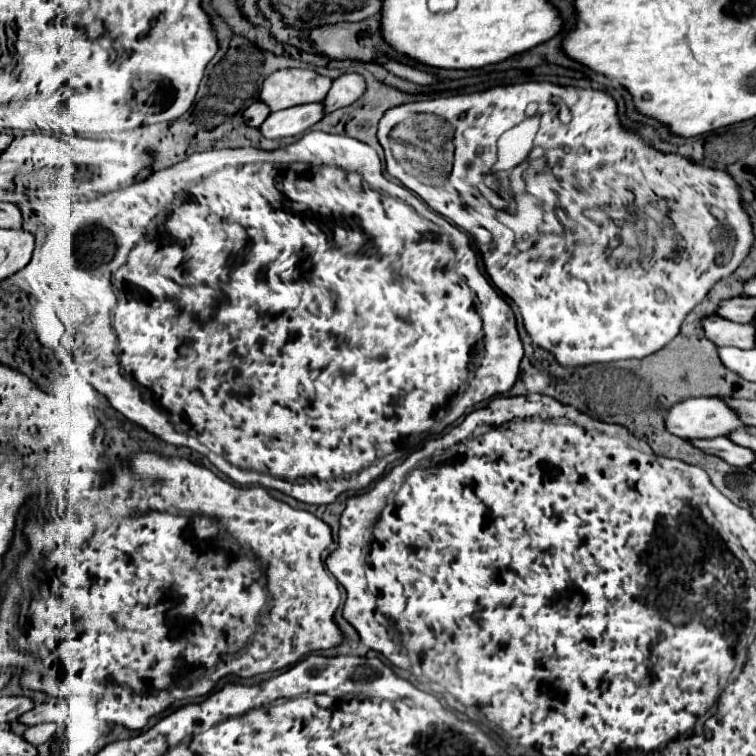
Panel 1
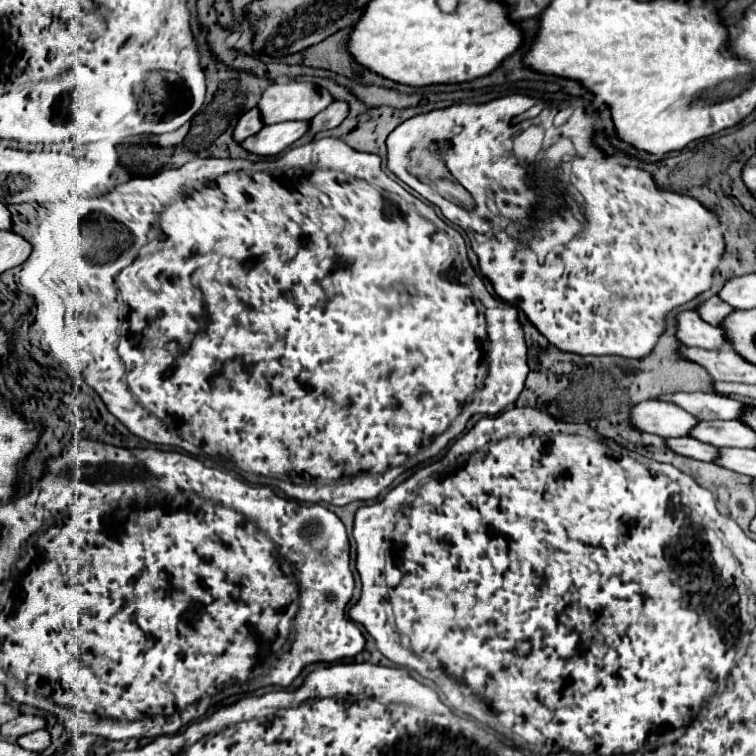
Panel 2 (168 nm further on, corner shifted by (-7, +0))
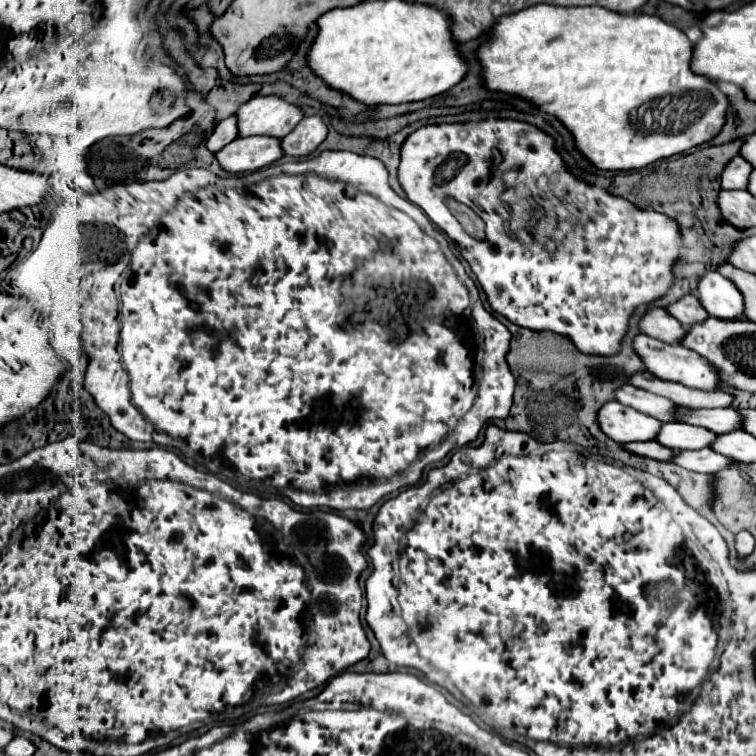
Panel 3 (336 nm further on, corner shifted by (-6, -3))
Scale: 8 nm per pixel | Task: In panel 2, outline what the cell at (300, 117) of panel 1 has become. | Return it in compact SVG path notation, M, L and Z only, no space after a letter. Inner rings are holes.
M308 122L272 124L272 126L264 126L258 134L242 140L240 146L250 154L270 158L270 156L278 156L280 152L284 152L284 148L294 144L306 132L308 132Z

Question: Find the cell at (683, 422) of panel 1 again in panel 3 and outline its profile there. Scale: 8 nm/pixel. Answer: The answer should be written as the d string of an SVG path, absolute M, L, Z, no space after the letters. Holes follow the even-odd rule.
M611 401L601 407L599 423L603 427L603 433L619 443L651 441L663 427L659 419L621 405L619 401Z

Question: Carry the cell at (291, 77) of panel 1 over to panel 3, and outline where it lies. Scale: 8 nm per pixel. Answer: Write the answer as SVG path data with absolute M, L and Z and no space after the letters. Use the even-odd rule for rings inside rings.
M281 95L253 97L239 111L239 137L269 135L283 139L305 117L303 109Z

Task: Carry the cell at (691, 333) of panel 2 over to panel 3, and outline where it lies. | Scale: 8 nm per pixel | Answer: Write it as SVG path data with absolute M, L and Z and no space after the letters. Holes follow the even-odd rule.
M649 309L641 321L641 331L671 345L681 343L687 335L687 327L683 327L677 319L671 319L671 315L663 309Z

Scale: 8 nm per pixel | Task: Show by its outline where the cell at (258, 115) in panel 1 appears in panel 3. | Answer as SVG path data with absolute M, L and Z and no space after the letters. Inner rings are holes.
M227 117L223 121L219 121L219 127L215 127L211 139L207 141L207 147L217 153L219 149L223 149L227 143L231 143L233 139L239 137L239 127L237 127L237 119L235 117Z

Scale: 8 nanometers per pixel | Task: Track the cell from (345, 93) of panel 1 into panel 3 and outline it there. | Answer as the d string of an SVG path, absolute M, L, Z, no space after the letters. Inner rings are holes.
M305 117L287 137L281 139L281 147L287 155L305 157L319 147L319 143L327 137L327 131L329 127L325 125L323 117Z

